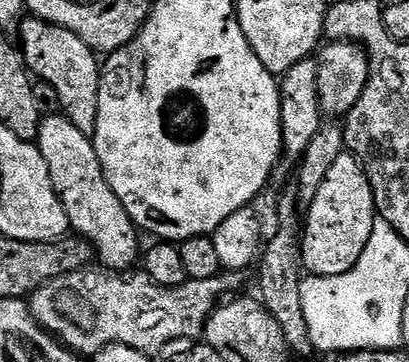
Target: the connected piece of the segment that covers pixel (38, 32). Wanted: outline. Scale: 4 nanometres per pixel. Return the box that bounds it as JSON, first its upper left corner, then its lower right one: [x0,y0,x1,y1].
[18,16,102,136]

